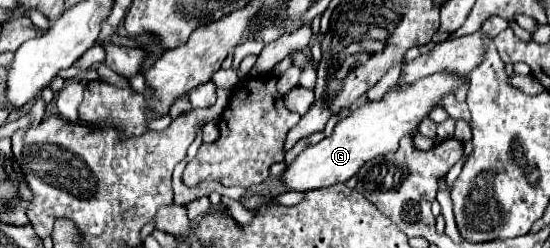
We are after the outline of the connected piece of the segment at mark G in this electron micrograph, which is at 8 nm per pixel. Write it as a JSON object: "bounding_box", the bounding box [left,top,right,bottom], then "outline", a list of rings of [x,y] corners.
{"bounding_box":[278,73,464,193],"outline":[[[436,73],[416,81],[414,85],[388,89],[388,93],[382,99],[360,105],[348,117],[344,115],[330,137],[324,137],[318,145],[310,145],[304,151],[300,151],[298,157],[278,177],[280,183],[288,191],[298,193],[324,189],[336,183],[346,183],[366,161],[396,151],[400,139],[404,135],[414,135],[420,121],[428,115],[430,109],[436,107],[436,101],[446,93],[454,93],[454,89],[462,85],[462,81],[464,77],[458,75]]]}

